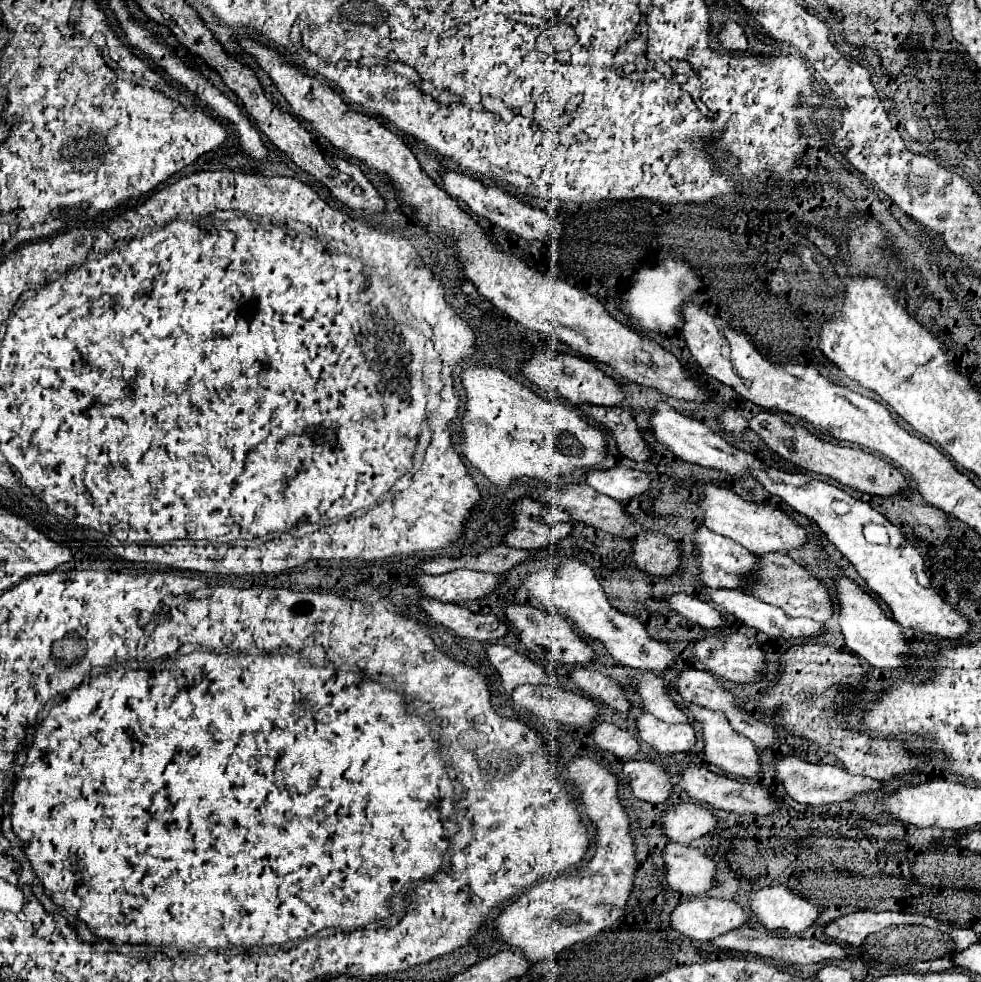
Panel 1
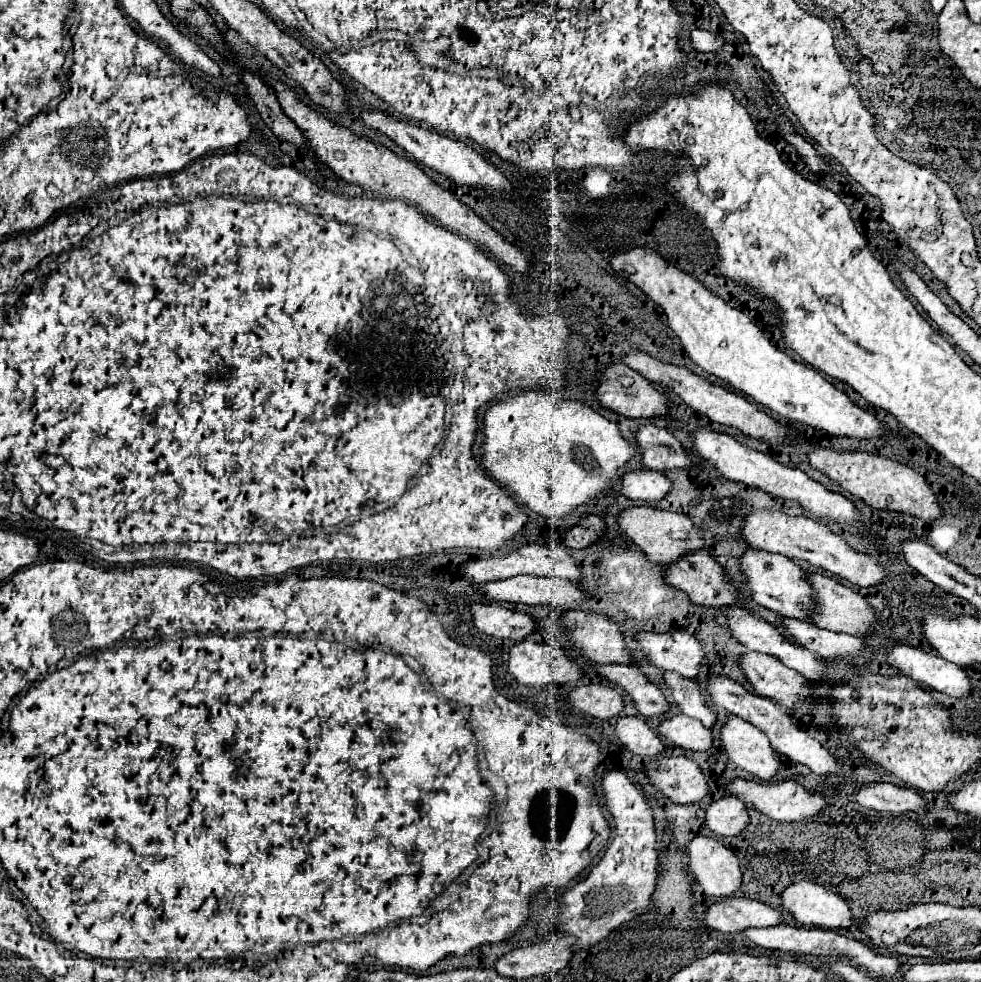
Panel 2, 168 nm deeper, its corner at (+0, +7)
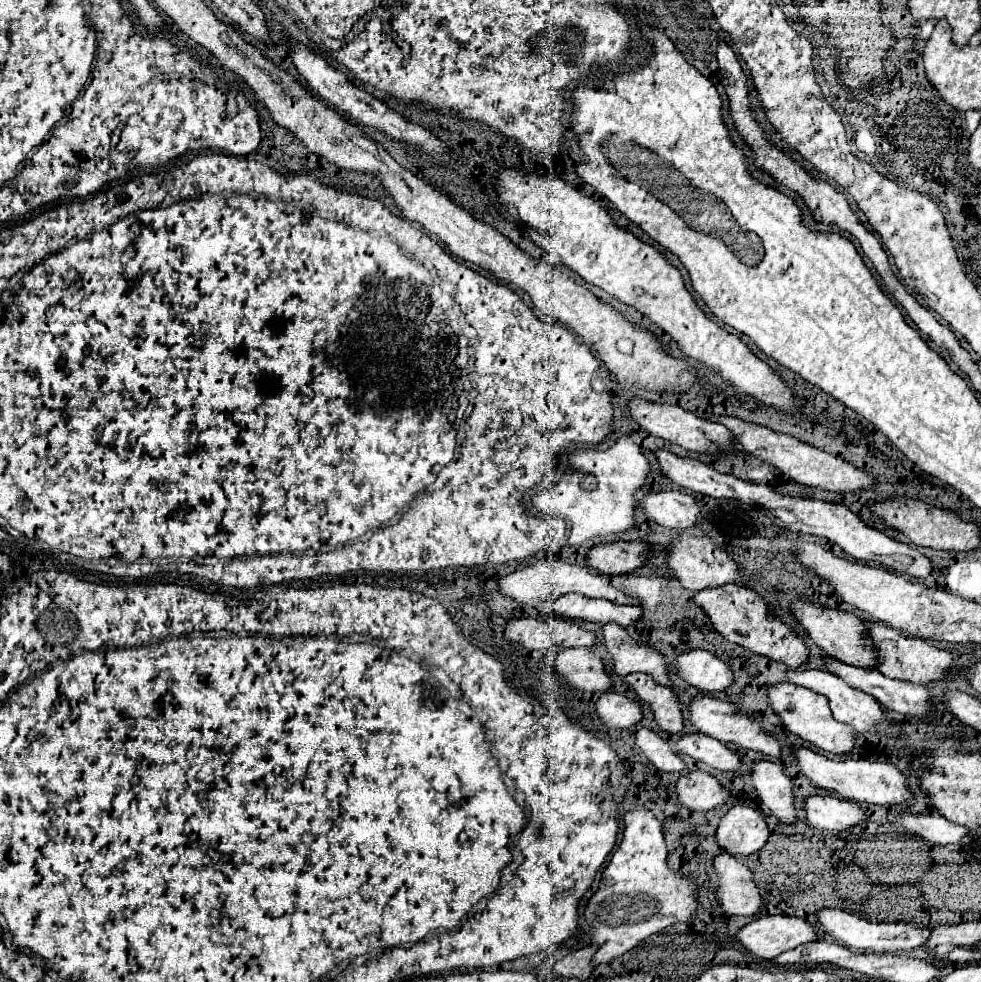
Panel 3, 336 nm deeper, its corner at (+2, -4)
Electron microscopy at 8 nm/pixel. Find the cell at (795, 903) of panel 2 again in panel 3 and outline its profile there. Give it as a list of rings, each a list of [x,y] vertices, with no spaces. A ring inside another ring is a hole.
[[[822,908],[820,912],[816,912],[820,926],[826,934],[834,936],[836,942],[844,944],[844,946],[852,946],[854,950],[860,952],[890,952],[890,954],[898,954],[898,952],[906,952],[906,950],[914,950],[924,946],[924,942],[930,936],[930,928],[924,924],[904,924],[904,922],[868,922],[864,918],[852,916],[844,910],[830,910],[830,908]]]

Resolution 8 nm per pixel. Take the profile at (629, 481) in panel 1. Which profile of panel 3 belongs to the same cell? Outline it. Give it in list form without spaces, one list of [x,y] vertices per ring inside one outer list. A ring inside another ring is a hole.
[[[684,492],[646,494],[642,510],[650,520],[672,530],[686,530],[700,522],[700,502]]]

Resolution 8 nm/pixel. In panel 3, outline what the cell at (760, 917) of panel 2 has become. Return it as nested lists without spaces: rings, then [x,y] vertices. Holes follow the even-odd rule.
[[[760,916],[740,928],[738,940],[754,956],[774,960],[784,950],[792,950],[806,942],[816,942],[820,936],[804,918]]]

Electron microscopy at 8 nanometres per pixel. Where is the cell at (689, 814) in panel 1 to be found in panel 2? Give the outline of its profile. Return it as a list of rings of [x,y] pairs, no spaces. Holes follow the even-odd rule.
[[[722,797],[714,799],[704,811],[704,825],[722,837],[734,837],[748,825],[748,813],[740,799]]]

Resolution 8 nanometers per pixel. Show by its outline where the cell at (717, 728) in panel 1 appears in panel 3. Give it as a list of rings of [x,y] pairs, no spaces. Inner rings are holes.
[[[754,762],[752,780],[762,804],[772,810],[772,814],[782,824],[796,824],[798,812],[794,806],[792,780],[784,774],[782,764],[776,762]]]

